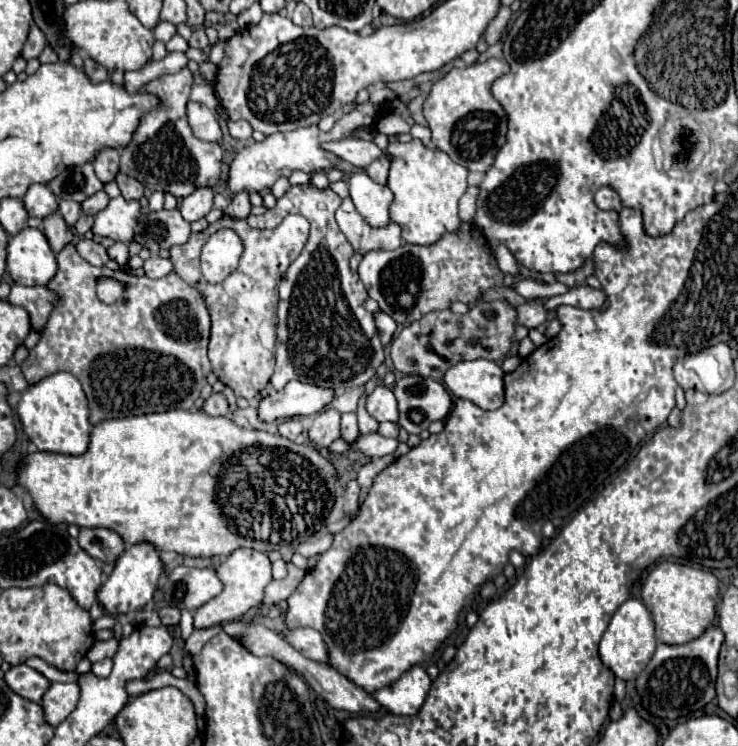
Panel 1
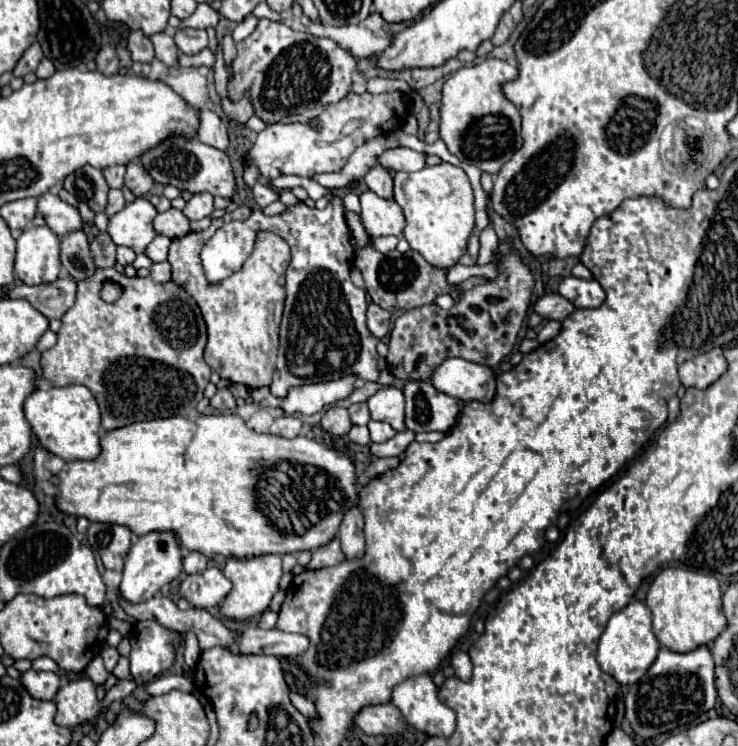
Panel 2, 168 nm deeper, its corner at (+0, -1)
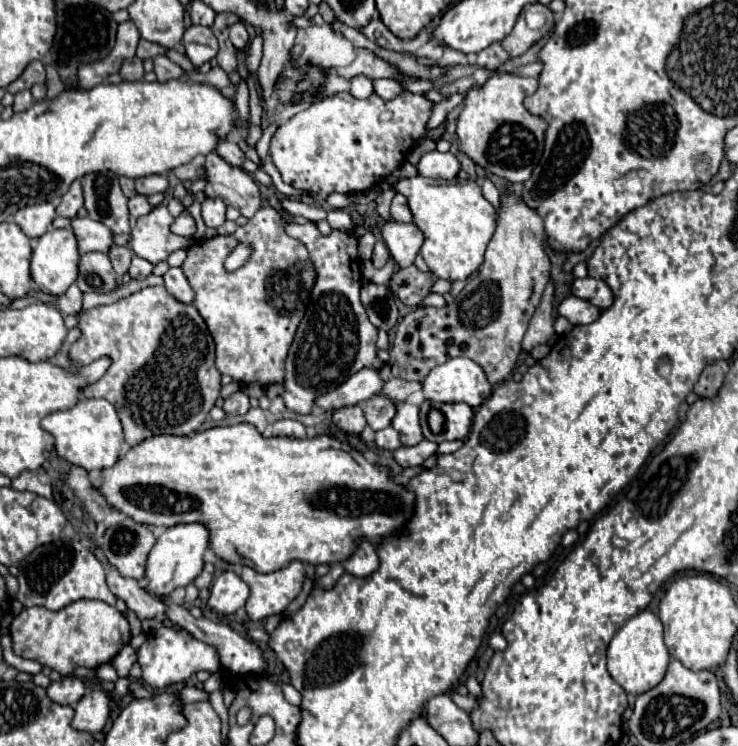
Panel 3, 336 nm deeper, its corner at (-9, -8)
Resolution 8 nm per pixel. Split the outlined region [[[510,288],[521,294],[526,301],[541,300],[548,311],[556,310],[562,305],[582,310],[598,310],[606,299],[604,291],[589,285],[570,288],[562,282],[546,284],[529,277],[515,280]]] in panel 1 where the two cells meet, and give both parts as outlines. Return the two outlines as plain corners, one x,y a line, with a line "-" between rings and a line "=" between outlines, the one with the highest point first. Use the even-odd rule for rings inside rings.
521,277
515,280
510,288
513,288
518,294
521,294
526,301
543,301
550,297
553,298
556,295
566,294
571,289
569,286
562,284
562,282
546,284
529,277
=
578,285
569,289
566,294
547,298
542,303
548,311
556,310
558,306
562,305
582,310
598,310
603,305
605,299
606,294
604,291
591,288
589,285

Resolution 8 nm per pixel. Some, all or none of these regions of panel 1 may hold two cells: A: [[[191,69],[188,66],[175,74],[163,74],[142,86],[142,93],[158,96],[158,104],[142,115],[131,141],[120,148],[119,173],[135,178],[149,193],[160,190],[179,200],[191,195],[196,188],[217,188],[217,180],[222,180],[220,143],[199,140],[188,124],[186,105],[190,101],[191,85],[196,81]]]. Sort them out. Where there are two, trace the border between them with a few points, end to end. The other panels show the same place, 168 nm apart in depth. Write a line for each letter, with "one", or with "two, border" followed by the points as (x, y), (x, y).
A: one

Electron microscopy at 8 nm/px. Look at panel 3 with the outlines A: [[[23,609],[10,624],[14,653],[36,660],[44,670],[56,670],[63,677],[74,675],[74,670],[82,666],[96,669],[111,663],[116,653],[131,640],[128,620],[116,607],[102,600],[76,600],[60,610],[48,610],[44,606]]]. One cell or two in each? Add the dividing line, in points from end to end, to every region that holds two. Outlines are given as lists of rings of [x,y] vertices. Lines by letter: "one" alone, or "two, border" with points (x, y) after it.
A: one

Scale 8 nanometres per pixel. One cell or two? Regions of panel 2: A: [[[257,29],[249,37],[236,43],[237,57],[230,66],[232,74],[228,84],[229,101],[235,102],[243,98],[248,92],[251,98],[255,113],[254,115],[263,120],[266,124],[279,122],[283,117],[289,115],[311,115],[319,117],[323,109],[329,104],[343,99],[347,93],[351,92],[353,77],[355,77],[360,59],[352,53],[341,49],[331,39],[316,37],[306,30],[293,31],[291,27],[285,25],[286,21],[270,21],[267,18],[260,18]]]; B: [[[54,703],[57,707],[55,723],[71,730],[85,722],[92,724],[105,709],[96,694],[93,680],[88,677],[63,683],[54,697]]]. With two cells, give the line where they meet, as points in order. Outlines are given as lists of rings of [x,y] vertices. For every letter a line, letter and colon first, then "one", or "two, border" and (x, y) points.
A: one
B: one

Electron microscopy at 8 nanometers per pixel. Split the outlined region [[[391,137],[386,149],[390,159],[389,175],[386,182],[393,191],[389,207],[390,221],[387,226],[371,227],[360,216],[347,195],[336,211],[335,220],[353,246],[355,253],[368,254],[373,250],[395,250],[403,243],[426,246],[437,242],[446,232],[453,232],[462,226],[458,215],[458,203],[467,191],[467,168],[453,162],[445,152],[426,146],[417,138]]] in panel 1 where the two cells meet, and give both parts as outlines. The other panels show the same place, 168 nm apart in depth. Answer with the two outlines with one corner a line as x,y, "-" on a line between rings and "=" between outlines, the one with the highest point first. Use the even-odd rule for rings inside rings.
391,137
386,149
390,159
386,186
394,195
389,207
390,221
401,227
403,243
426,246
462,226
458,203
467,191
468,170
453,162
442,150
426,146
417,138
399,142
402,140
406,139
=
350,195
342,199
335,220
355,253
365,255
373,250
395,250
403,244
402,230
396,222
389,221
387,226
371,227
360,216

